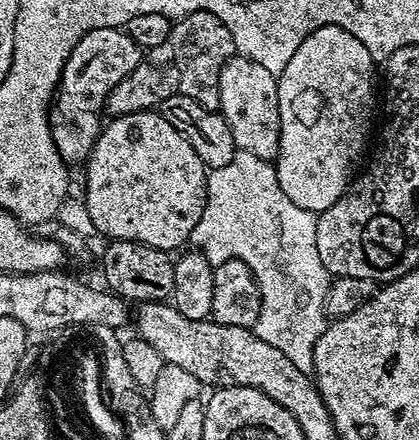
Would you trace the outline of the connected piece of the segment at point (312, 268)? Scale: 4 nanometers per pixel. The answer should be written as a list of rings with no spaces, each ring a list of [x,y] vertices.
[[[238,155],[231,159],[231,163],[227,163],[227,167],[208,170],[205,186],[207,195],[203,215],[199,223],[195,223],[192,244],[213,266],[227,259],[239,259],[247,263],[255,275],[261,296],[261,314],[253,325],[253,332],[263,339],[263,343],[271,343],[271,347],[283,351],[283,355],[287,355],[287,359],[291,359],[299,371],[312,374],[313,348],[327,324],[325,300],[331,280],[327,267],[323,267],[323,259],[319,259],[319,247],[315,247],[317,214],[287,199],[283,187],[279,187],[277,166],[272,160]]]

